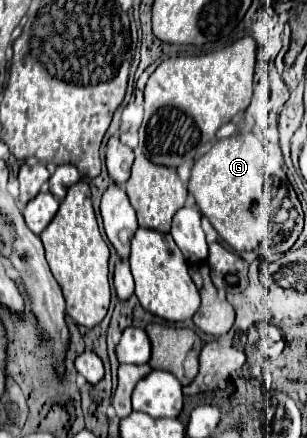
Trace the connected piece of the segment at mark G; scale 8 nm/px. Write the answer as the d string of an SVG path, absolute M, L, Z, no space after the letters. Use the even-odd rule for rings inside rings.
M238 133L228 139L220 139L212 145L212 149L202 155L190 175L188 191L194 195L196 205L202 215L208 217L218 235L234 249L234 251L254 251L268 235L270 223L268 217L260 221L256 217L256 201L260 201L264 187L264 149L256 135Z

